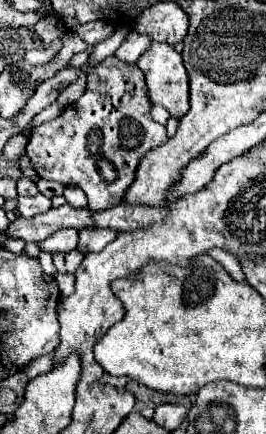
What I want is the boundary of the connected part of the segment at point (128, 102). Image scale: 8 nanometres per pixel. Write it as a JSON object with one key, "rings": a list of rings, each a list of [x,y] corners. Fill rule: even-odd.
{"rings":[[[112,56],[106,58],[88,74],[86,92],[80,100],[66,106],[58,118],[44,122],[32,130],[28,142],[28,156],[32,158],[34,170],[44,180],[54,180],[64,186],[80,186],[88,196],[90,210],[94,212],[106,210],[110,206],[118,206],[118,202],[122,202],[126,194],[126,188],[136,178],[136,168],[140,160],[152,148],[168,140],[166,128],[152,120],[150,108],[152,102],[146,94],[146,82],[142,70],[138,66],[126,66]]]}

